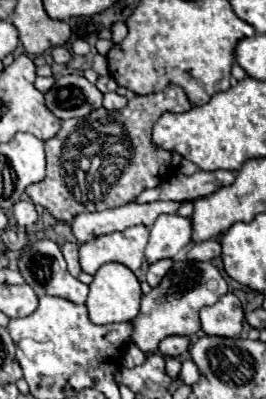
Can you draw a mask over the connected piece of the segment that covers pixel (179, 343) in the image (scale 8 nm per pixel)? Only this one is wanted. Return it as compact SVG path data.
M168 336L168 338L164 338L164 340L158 344L158 352L160 352L162 356L172 356L172 358L176 358L176 356L186 354L186 352L188 352L188 346L190 346L190 342L188 342L186 336Z

